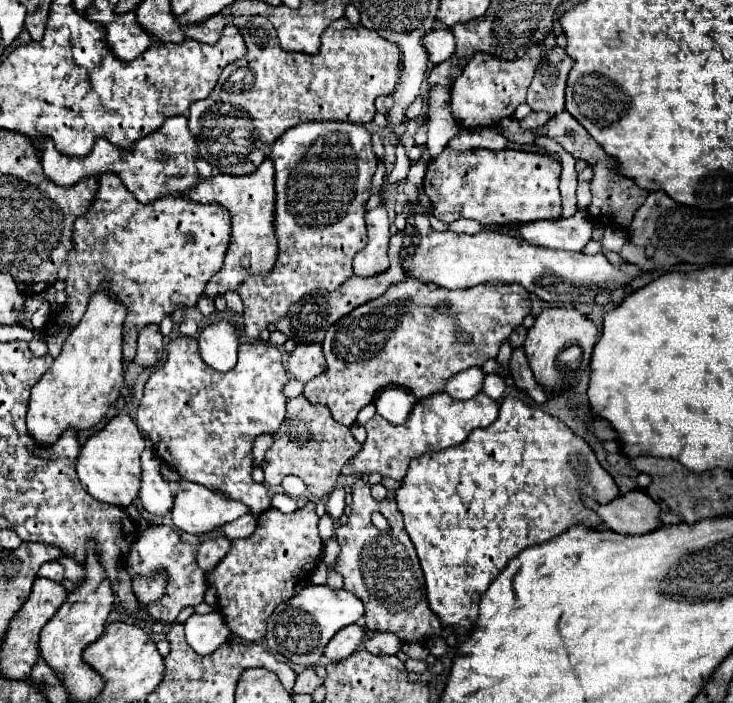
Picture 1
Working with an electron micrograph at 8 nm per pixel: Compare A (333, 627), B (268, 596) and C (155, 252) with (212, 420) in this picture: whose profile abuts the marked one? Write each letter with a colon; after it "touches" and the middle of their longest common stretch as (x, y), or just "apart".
A: apart
B: touches (263, 511)
C: apart

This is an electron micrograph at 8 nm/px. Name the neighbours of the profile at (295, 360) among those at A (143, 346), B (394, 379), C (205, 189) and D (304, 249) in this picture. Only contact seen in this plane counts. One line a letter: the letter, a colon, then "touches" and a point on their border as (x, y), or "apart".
A: apart
B: touches (325, 362)
C: apart
D: apart

